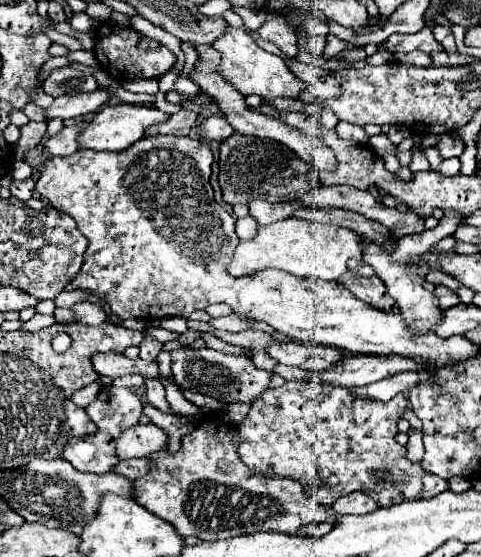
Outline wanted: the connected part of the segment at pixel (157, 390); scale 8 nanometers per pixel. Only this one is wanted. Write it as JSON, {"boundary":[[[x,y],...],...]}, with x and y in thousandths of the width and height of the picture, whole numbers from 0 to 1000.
{"boundary":[[[299,679],[299,689],[304,689],[308,722],[316,729],[324,729],[328,736],[337,736],[337,740],[353,740],[349,736],[349,722],[341,715],[341,693],[333,689],[333,682],[324,682],[324,679]]]}

